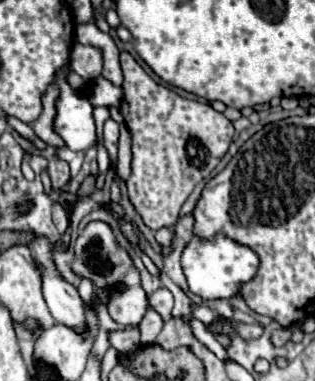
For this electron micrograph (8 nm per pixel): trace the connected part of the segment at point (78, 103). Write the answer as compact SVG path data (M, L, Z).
M59 68L55 72L55 82L61 90L57 100L55 132L65 140L65 144L75 152L87 152L97 144L97 128L93 122L93 106L87 98L79 96L69 84L69 68Z

